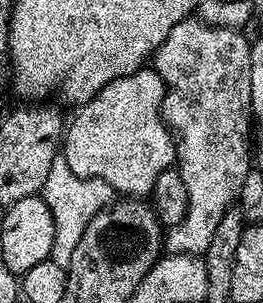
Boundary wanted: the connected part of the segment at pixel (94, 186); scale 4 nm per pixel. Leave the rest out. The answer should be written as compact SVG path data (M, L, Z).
M58 158L51 166L51 174L47 174L47 182L43 189L43 199L51 210L51 216L55 218L55 246L52 259L59 262L59 266L68 269L71 262L71 254L75 254L75 246L79 246L79 240L83 238L83 232L103 209L109 207L115 199L113 188L107 182L99 178L83 178L71 170L65 159Z

